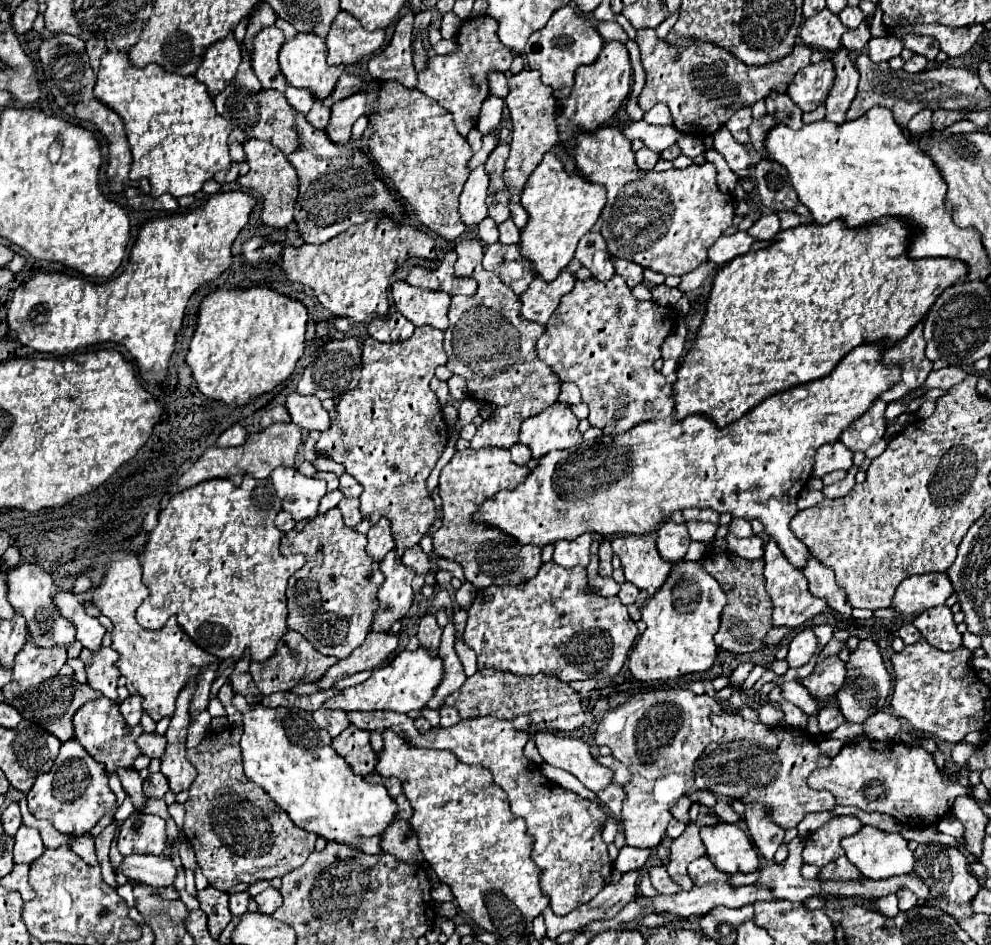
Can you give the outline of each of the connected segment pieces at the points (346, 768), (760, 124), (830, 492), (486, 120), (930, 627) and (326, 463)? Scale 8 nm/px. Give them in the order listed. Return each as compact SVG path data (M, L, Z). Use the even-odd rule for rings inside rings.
M236 693L232 697L232 705L242 713L242 727L244 735L240 741L242 759L244 759L244 773L254 781L254 785L262 787L280 809L284 809L296 827L312 831L328 841L342 841L346 845L356 847L358 837L366 835L382 835L384 829L392 823L396 815L396 803L388 795L384 785L370 785L364 777L358 777L350 765L330 747L330 735L326 729L320 729L312 715L302 709L294 707L264 707L262 703L246 703L244 695Z
M768 113L764 115L764 117L760 117L760 119L754 119L752 121L752 125L750 125L750 145L754 147L754 151L762 157L762 159L766 159L766 153L764 153L764 139L762 137L766 137L766 131L768 129L772 129L774 127L774 117L768 117Z
M850 467L848 473L846 473L846 479L842 479L842 481L838 481L838 483L834 483L834 485L822 489L824 497L834 499L834 497L842 497L842 495L846 495L846 493L854 487L854 477L856 477L856 473L858 473L858 467Z
M496 95L486 97L486 101L482 103L480 119L478 119L480 133L488 133L490 129L498 129L500 121L502 121L502 107L504 107L504 99L500 99Z
M946 605L920 613L918 619L914 619L914 627L930 645L942 651L954 651L962 645L962 635L958 633L956 623L952 621L952 611Z
M316 459L316 461L314 461L314 465L316 465L316 469L318 469L318 471L334 471L336 475L342 475L342 473L344 473L342 465L338 465L338 463L330 461L330 459Z

